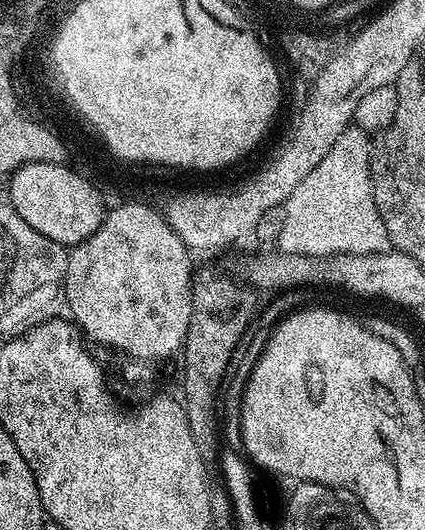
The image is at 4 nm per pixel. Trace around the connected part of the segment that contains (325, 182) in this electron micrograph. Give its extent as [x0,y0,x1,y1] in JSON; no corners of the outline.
[278,125,391,255]

